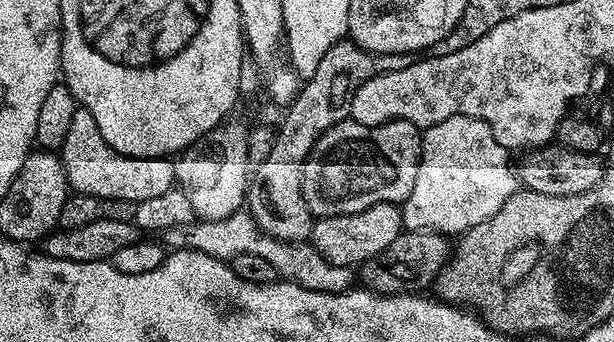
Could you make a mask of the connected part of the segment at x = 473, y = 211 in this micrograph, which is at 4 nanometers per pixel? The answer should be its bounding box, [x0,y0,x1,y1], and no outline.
[403,115,517,237]

